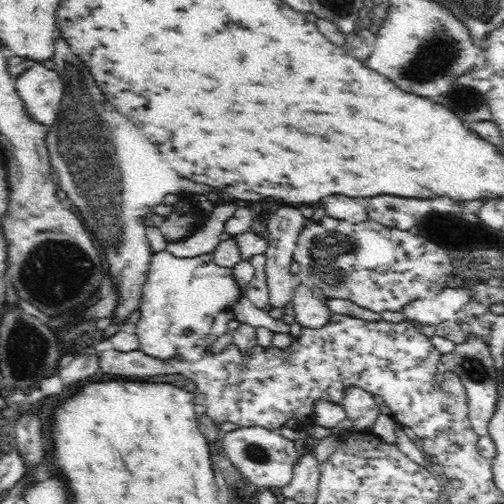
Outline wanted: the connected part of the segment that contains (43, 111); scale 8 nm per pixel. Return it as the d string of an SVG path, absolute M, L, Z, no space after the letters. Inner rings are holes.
M36 63L16 77L15 89L28 117L46 127L54 124L64 90L63 80L54 69Z

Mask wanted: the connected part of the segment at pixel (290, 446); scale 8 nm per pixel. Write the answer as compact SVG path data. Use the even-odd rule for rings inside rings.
M244 427L221 433L219 437L225 456L250 483L250 487L282 488L291 481L294 465L297 464L298 452L294 441L286 439L280 432L262 427Z

